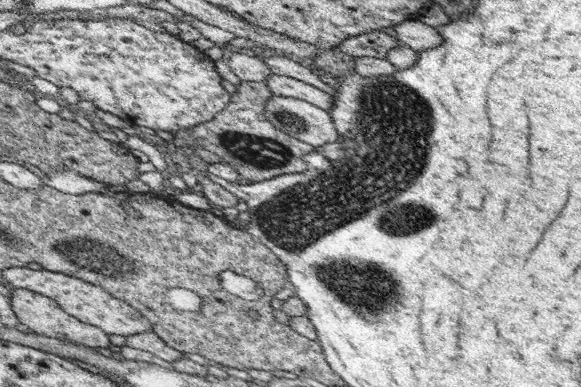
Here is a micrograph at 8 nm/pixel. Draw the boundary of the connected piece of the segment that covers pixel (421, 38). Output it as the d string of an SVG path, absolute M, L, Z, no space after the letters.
M405 20L394 26L395 35L403 46L410 47L417 53L439 46L443 42L441 33L435 27L419 20Z

